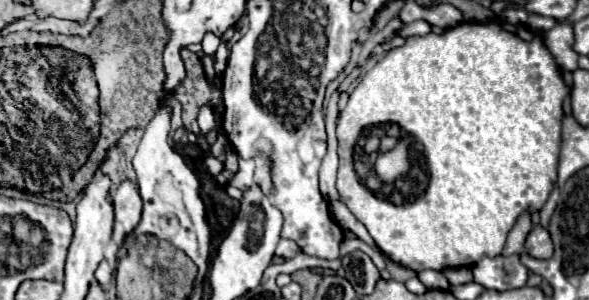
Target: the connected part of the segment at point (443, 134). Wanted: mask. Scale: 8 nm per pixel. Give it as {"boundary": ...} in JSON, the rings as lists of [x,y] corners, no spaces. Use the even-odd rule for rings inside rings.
{"boundary":[[[497,18],[497,22],[487,22],[487,24],[477,24],[477,22],[461,22],[453,28],[443,30],[441,34],[429,32],[427,36],[411,36],[407,42],[399,48],[389,50],[389,54],[379,60],[355,86],[355,90],[349,94],[349,100],[341,112],[341,118],[337,120],[337,140],[339,140],[339,174],[337,174],[337,190],[341,194],[343,204],[353,212],[353,216],[365,224],[377,246],[385,252],[391,254],[395,262],[399,262],[405,268],[411,268],[415,272],[419,270],[441,270],[445,266],[457,268],[457,266],[473,266],[479,262],[483,256],[499,256],[503,250],[507,232],[513,228],[515,220],[523,212],[535,212],[541,210],[545,204],[549,192],[555,186],[557,180],[557,162],[559,162],[559,148],[561,148],[561,120],[563,120],[563,98],[569,94],[569,86],[563,82],[561,70],[551,56],[549,48],[545,46],[543,38],[529,30],[527,26],[513,26],[505,22],[503,18]],[[383,122],[395,122],[407,132],[417,146],[421,148],[421,162],[413,162],[413,172],[417,174],[417,190],[415,190],[415,200],[407,200],[403,204],[393,204],[389,200],[383,200],[375,196],[357,176],[355,166],[353,166],[353,146],[361,134],[361,130],[369,124],[383,124]]]}

